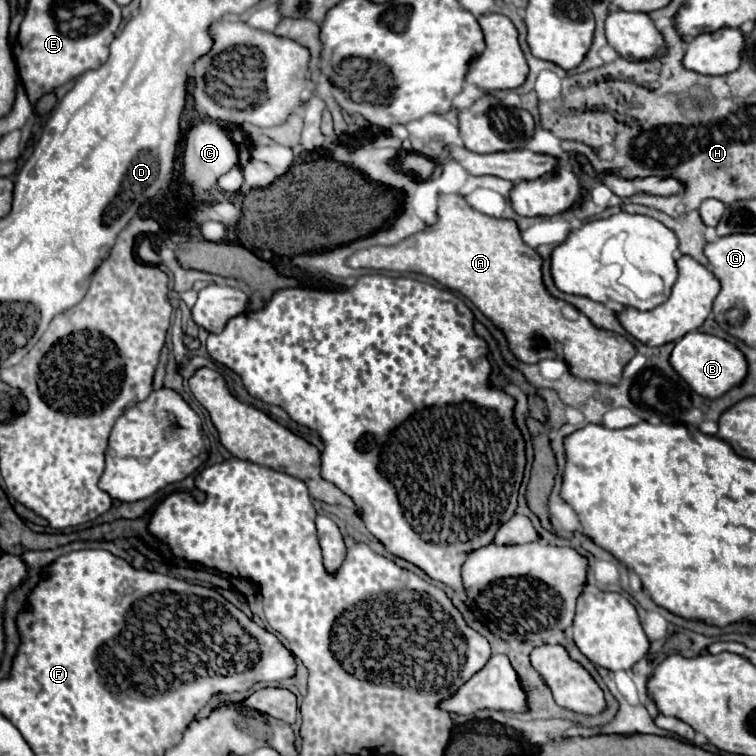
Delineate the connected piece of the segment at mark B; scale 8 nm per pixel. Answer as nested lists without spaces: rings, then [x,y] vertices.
[[[687,332],[683,338],[675,340],[669,364],[679,376],[683,376],[683,380],[687,380],[687,384],[691,384],[695,392],[705,398],[719,398],[727,390],[731,390],[731,384],[739,384],[739,380],[743,380],[743,372],[747,372],[743,354],[731,342],[703,332]]]

